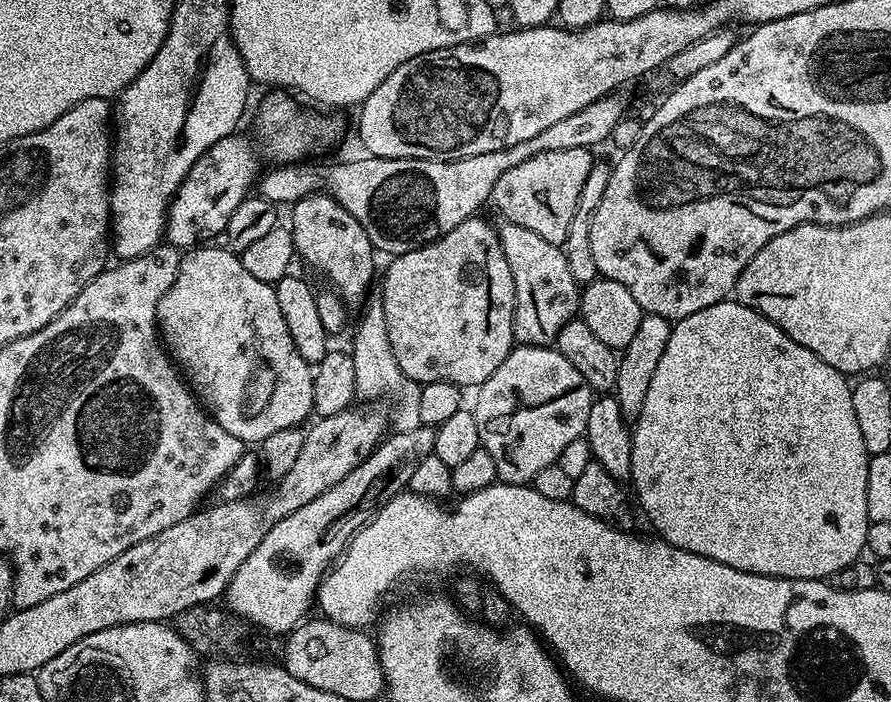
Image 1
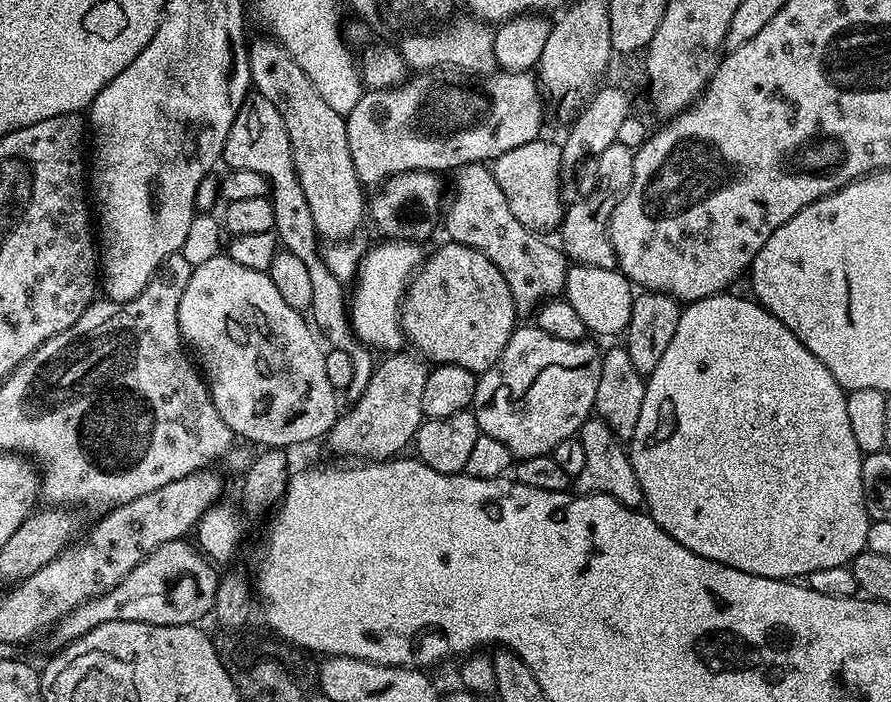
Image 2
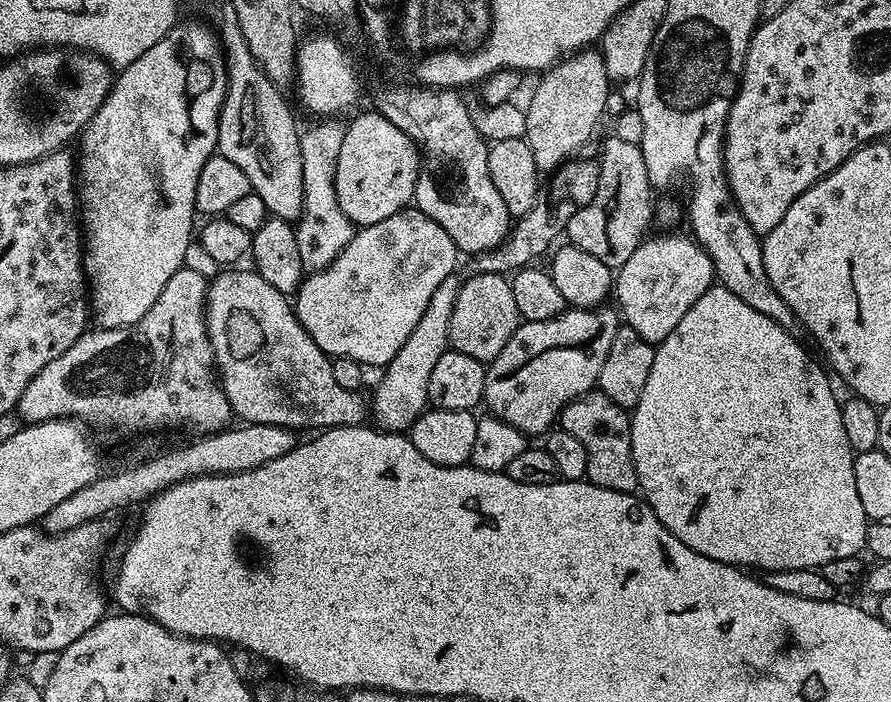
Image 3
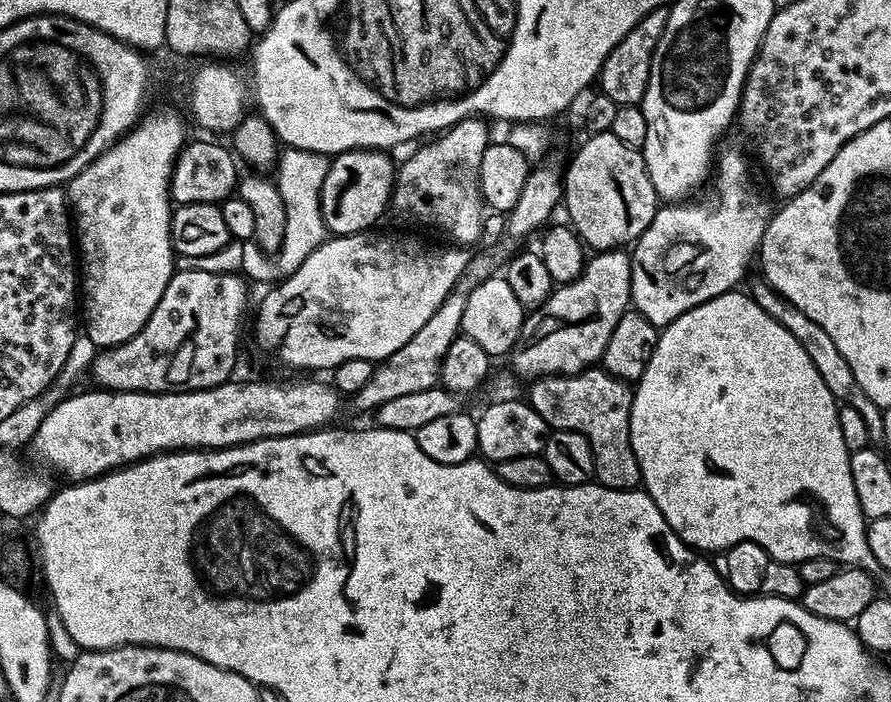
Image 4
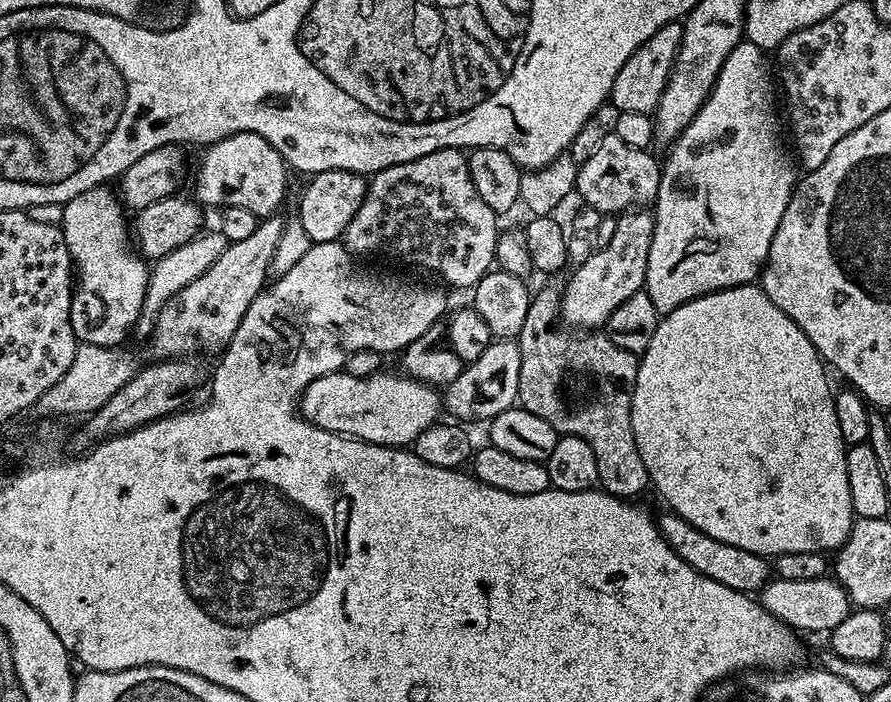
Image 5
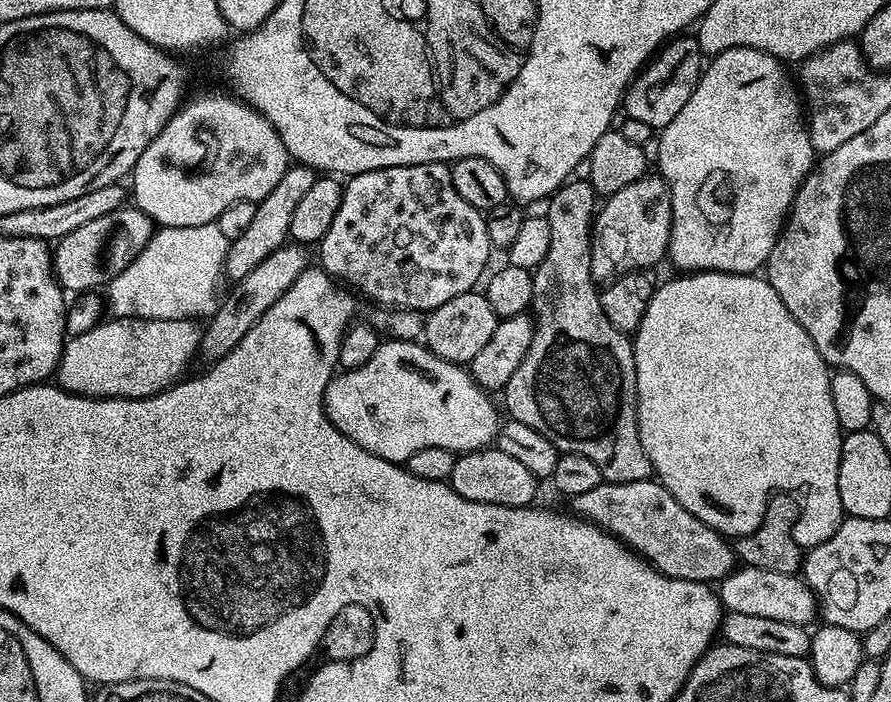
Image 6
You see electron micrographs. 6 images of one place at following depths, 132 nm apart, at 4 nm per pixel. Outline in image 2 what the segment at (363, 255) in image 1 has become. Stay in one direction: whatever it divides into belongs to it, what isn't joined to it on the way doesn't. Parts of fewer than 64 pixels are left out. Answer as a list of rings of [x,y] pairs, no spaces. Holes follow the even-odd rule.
[[[265,38],[251,41],[248,44],[248,61],[252,88],[259,96],[268,99],[274,110],[282,114],[282,122],[286,122],[296,173],[302,182],[306,202],[310,202],[314,226],[321,237],[332,242],[352,237],[361,231],[363,224],[360,223],[366,220],[366,196],[364,200],[365,189],[354,170],[354,158],[350,158],[345,117],[340,116],[338,110],[333,110],[318,90],[314,90],[314,82],[310,82],[306,70],[294,62],[279,40]]]

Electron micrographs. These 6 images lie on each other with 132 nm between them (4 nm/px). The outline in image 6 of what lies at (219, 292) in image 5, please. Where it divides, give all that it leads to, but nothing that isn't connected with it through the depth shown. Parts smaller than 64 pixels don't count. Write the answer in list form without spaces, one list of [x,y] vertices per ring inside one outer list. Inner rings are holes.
[[[304,164],[288,167],[286,174],[282,174],[282,182],[278,182],[278,186],[274,186],[274,190],[270,190],[270,194],[266,194],[266,198],[262,198],[257,203],[254,222],[250,222],[249,228],[239,238],[229,243],[228,257],[224,263],[229,281],[240,280],[247,272],[254,270],[254,266],[258,266],[262,258],[270,258],[274,250],[284,245],[289,239],[288,231],[290,218],[294,218],[294,206],[298,206],[299,200],[309,192],[310,186],[314,186],[317,179],[318,173],[314,168],[307,168]]]

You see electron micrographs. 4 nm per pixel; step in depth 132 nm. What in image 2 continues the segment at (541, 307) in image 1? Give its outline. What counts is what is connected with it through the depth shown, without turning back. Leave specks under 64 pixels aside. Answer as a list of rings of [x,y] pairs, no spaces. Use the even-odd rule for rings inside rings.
[[[484,162],[466,164],[455,176],[456,189],[442,216],[442,224],[444,220],[448,227],[447,239],[484,252],[486,258],[502,270],[502,278],[506,278],[506,286],[510,286],[517,313],[535,313],[544,301],[559,297],[570,267],[568,257],[555,243],[547,244],[543,235],[531,232],[514,218],[510,202],[506,202],[506,194],[502,194],[502,186],[498,186],[491,167]]]

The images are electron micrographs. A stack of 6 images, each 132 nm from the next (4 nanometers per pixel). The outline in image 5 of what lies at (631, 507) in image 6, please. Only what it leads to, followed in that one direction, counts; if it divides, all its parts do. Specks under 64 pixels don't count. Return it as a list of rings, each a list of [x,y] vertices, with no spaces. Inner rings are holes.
[[[667,514],[659,517],[660,532],[666,538],[670,550],[686,562],[686,566],[694,566],[698,574],[706,574],[706,578],[714,578],[714,582],[722,582],[722,586],[730,586],[730,590],[759,593],[760,589],[770,579],[770,564],[765,557],[754,554],[750,550],[742,550],[738,546],[730,546],[710,538],[710,534],[702,534],[690,522],[686,522],[681,516]]]

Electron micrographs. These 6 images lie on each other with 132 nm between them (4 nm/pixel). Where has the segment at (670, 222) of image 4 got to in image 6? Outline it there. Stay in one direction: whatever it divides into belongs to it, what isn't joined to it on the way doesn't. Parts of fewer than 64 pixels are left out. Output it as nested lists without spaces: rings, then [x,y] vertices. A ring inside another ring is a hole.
[[[738,46],[730,50],[722,50],[703,65],[694,94],[690,94],[686,106],[682,106],[682,110],[678,110],[674,122],[670,122],[665,128],[659,129],[660,145],[658,146],[658,158],[654,164],[655,167],[660,167],[657,168],[659,175],[663,176],[666,186],[670,190],[670,206],[672,207],[672,229],[670,230],[666,260],[681,273],[742,272],[756,274],[767,265],[770,254],[776,245],[776,240],[780,237],[780,231],[784,229],[784,222],[788,218],[788,213],[792,210],[796,191],[800,189],[800,183],[806,179],[814,167],[814,149],[810,142],[808,125],[802,115],[802,96],[793,77],[791,80],[784,68],[787,67],[776,57],[757,48]]]

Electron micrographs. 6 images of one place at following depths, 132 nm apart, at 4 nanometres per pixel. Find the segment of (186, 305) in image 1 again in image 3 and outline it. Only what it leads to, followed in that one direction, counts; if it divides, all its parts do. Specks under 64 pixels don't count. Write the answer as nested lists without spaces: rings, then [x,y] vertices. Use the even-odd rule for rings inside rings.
[[[224,270],[220,275],[211,277],[204,306],[208,337],[216,356],[220,383],[224,385],[224,393],[233,413],[249,424],[273,424],[297,430],[327,430],[363,425],[370,412],[369,405],[360,392],[342,390],[342,386],[334,382],[330,357],[298,322],[295,307],[289,297],[274,290],[270,282],[266,282],[266,278],[259,276],[255,270],[236,271],[240,270]]]

